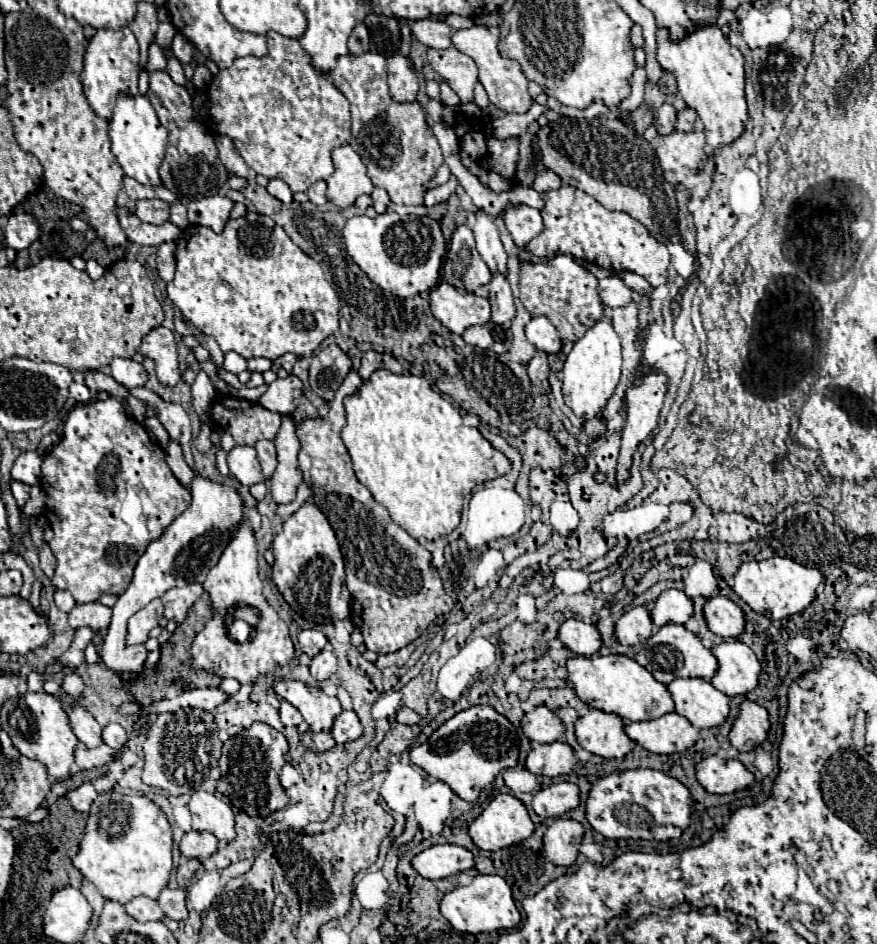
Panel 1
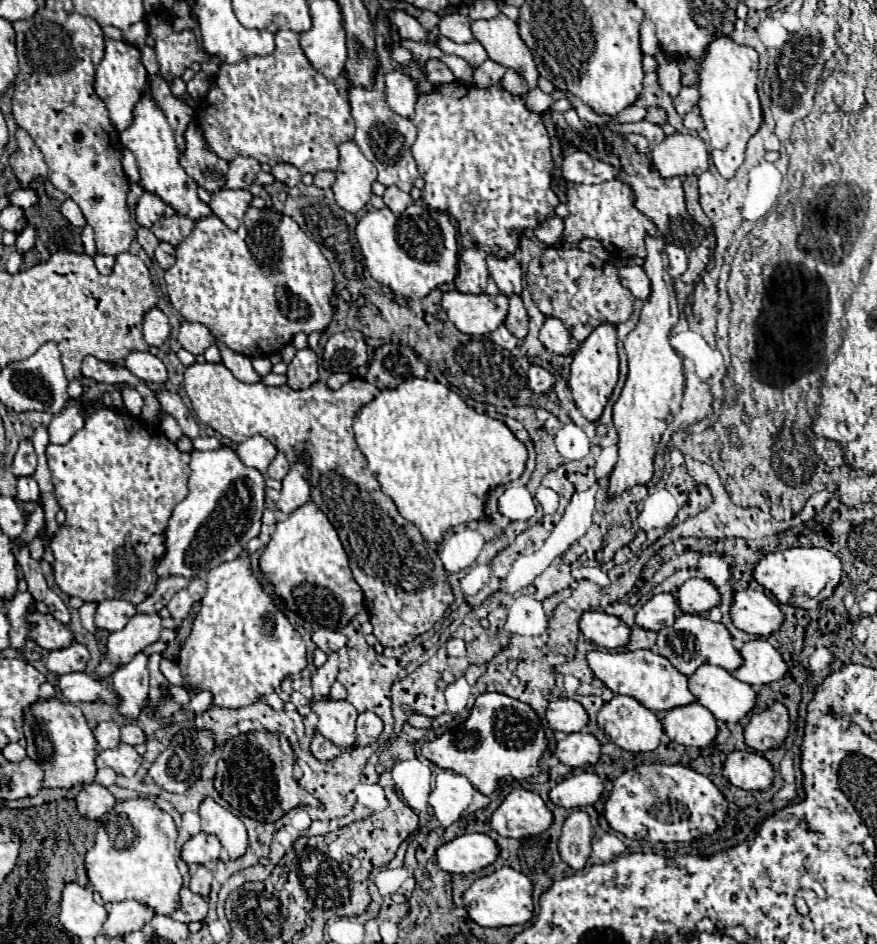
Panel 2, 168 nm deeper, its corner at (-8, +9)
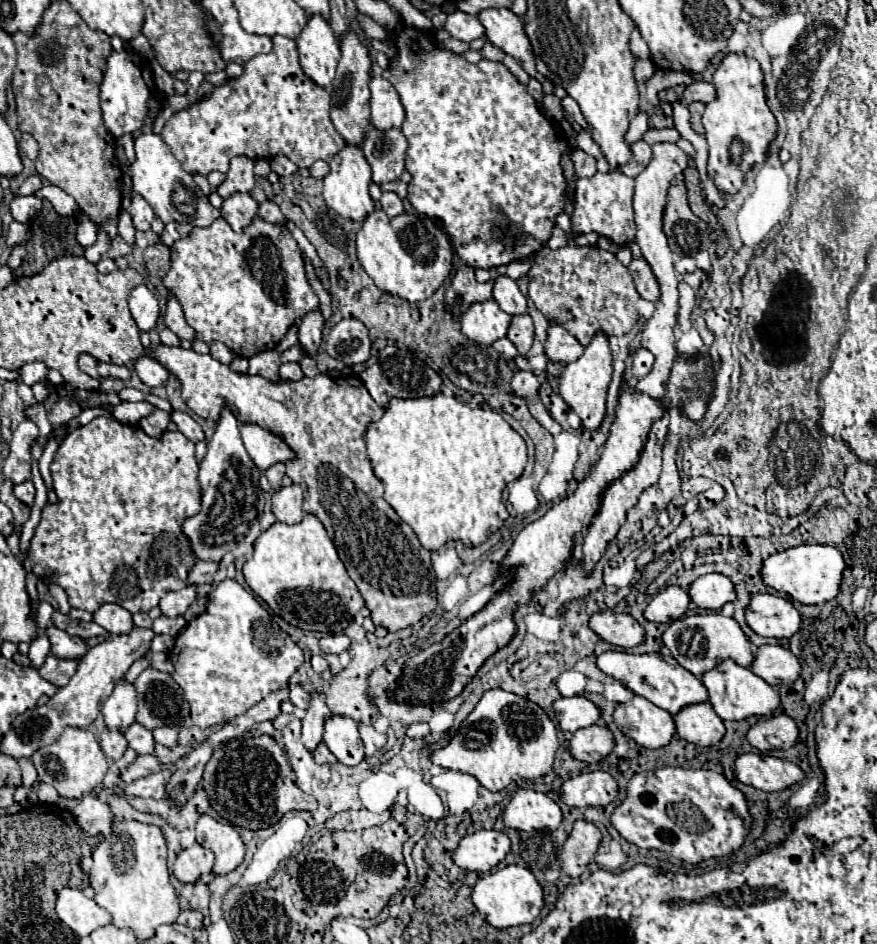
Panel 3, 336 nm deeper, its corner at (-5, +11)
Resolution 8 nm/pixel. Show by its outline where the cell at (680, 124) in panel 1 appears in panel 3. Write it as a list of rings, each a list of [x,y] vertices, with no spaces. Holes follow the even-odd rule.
[[[692,103],[692,105],[688,105],[688,109],[690,109],[690,125],[692,125],[692,129],[698,135],[704,135],[704,127],[700,123],[702,113],[704,113],[704,103]]]

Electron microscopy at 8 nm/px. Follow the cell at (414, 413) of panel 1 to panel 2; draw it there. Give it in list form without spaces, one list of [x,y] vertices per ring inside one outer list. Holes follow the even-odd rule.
[[[409,379],[409,381],[403,381],[397,389],[385,389],[381,391],[371,403],[367,403],[355,417],[355,423],[353,423],[353,431],[355,431],[355,441],[357,441],[357,447],[361,449],[361,453],[365,455],[365,461],[367,461],[367,469],[377,477],[379,485],[381,485],[381,491],[385,495],[389,495],[401,517],[411,521],[423,535],[423,539],[427,543],[441,543],[443,541],[443,535],[453,527],[453,525],[463,525],[463,523],[471,523],[471,521],[483,521],[487,519],[485,517],[485,505],[487,505],[487,493],[503,483],[509,483],[517,477],[521,477],[521,473],[525,471],[525,463],[527,463],[527,449],[525,445],[509,431],[509,427],[499,421],[499,419],[491,419],[489,415],[483,415],[483,413],[477,413],[473,407],[469,407],[455,391],[451,391],[449,387],[437,383],[437,381],[429,381],[429,379]]]

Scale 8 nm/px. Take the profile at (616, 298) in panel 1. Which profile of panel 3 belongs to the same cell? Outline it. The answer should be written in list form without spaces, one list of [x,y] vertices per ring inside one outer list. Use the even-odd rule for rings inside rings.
[[[632,259],[632,263],[628,265],[628,271],[634,279],[634,285],[636,285],[636,291],[640,293],[640,297],[648,299],[648,301],[658,301],[660,289],[658,289],[658,281],[654,283],[650,265],[646,265],[644,259]]]

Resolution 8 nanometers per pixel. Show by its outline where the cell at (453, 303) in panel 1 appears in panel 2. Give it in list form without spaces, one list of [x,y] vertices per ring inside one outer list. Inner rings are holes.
[[[447,291],[443,295],[443,309],[455,327],[465,335],[489,335],[495,331],[507,315],[509,301],[505,295],[465,295],[459,291]]]

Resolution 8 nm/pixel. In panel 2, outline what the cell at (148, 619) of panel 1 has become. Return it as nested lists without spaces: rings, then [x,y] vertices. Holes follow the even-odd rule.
[[[133,615],[125,629],[111,633],[107,641],[105,657],[99,661],[95,673],[99,679],[111,677],[119,667],[129,663],[139,651],[155,643],[161,633],[161,617],[153,615]]]

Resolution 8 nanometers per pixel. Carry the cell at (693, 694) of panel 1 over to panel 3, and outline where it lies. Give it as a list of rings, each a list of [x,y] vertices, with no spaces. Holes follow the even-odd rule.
[[[730,659],[722,661],[712,671],[706,671],[700,677],[700,681],[702,681],[702,685],[708,691],[710,705],[714,707],[716,715],[720,719],[724,719],[724,721],[742,721],[742,719],[746,719],[750,715],[770,715],[780,705],[778,693],[766,681],[762,681],[750,669],[740,667],[734,661],[730,661]]]

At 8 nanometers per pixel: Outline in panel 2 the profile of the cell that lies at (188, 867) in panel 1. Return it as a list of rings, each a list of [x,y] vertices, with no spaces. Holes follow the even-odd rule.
[[[197,865],[191,869],[191,885],[189,889],[197,895],[201,895],[203,899],[209,897],[209,889],[211,889],[211,871],[205,867],[205,865]]]

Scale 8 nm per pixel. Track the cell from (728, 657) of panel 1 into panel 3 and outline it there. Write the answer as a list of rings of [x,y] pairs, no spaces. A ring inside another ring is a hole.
[[[762,645],[758,647],[754,661],[752,661],[752,673],[762,677],[768,685],[780,687],[780,685],[792,685],[800,673],[798,659],[780,645]]]

